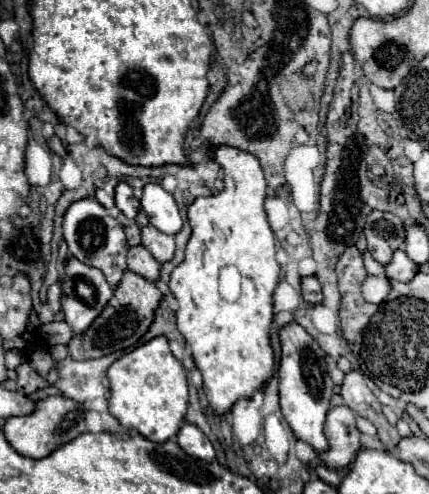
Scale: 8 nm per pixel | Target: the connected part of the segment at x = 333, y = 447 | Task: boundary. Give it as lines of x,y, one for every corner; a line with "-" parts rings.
347,406
331,408
327,412
325,434
329,440
329,450
319,454
319,458
329,468
347,468
361,450
361,432
355,426
355,412

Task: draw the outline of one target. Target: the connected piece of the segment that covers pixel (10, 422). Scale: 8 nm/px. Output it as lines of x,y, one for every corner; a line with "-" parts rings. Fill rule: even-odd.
49,396
39,400
39,410
29,414
27,418
7,418
3,426
3,436
17,450
21,456
27,458
45,458
55,452
59,446
75,440
79,434
85,432
85,412
77,402
71,402
65,396

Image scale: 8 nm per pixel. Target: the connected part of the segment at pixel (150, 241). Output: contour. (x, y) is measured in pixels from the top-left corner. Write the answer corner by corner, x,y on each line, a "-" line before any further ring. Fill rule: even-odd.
145,226
141,230
143,234
143,246
155,256
157,262
169,262
175,254
175,238
169,234
163,234
161,230
153,228
153,226

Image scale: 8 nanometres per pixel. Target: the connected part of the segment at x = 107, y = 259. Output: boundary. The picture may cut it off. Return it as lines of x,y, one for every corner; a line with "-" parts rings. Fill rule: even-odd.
95,198
79,200
69,206
69,210
63,218
63,236
65,236
65,242
67,242
73,258
77,258
79,262
83,262
91,268
101,270
111,288
119,286
121,276
127,272
129,244
125,240
125,232
121,228
121,224
113,216
109,216
107,210

